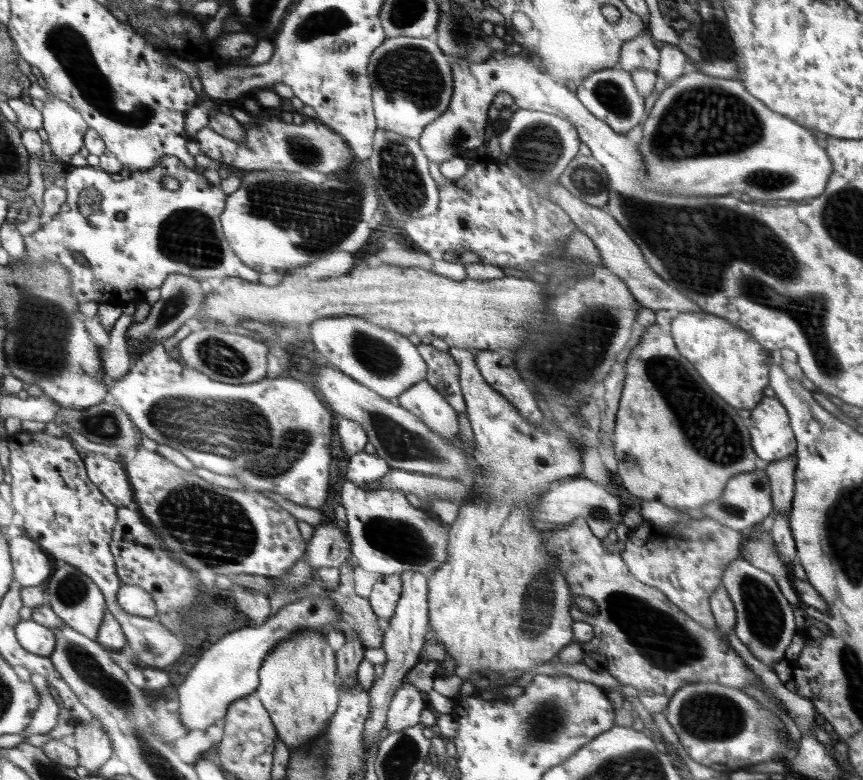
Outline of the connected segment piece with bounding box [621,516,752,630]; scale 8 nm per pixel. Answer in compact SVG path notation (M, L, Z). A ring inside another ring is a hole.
M709 516L666 526L643 520L638 527L630 529L625 540L626 550L621 554L637 579L664 591L670 602L681 607L690 618L710 630L716 630L716 618L709 600L722 584L721 578L729 564L742 558L742 546L749 538L750 531L752 527L745 531L731 530Z

